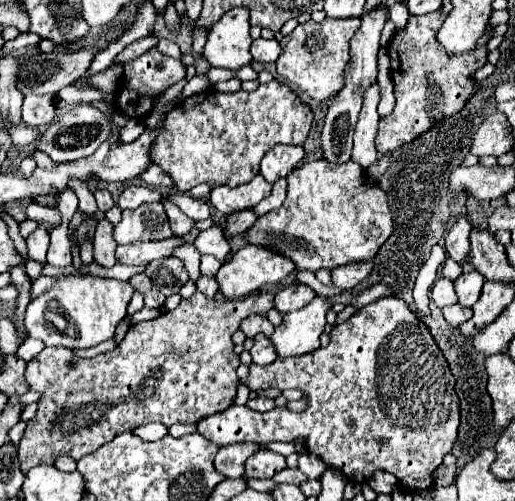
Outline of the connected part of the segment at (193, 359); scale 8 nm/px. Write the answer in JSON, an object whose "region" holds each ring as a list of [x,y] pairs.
{"region":[[[199,290],[191,296],[191,298],[183,298],[179,302],[179,306],[175,310],[167,310],[163,312],[159,318],[155,320],[149,320],[149,322],[137,322],[137,324],[131,324],[131,328],[127,330],[125,338],[117,344],[115,350],[111,352],[105,352],[105,354],[99,354],[95,358],[89,358],[89,360],[83,360],[83,358],[77,358],[71,350],[67,348],[45,348],[35,360],[31,360],[27,364],[27,382],[31,386],[31,390],[39,390],[43,394],[43,398],[39,400],[39,410],[37,410],[37,416],[33,420],[27,422],[27,430],[19,442],[19,448],[17,448],[17,454],[19,454],[19,462],[21,462],[21,468],[23,472],[31,470],[33,466],[37,464],[53,464],[55,458],[65,452],[69,454],[71,458],[79,460],[83,454],[91,454],[95,452],[99,446],[103,446],[105,442],[109,442],[111,438],[115,438],[117,434],[121,432],[129,432],[133,430],[135,426],[141,426],[141,424],[147,424],[147,422],[153,422],[153,420],[159,420],[161,424],[165,426],[171,426],[171,424],[197,424],[199,420],[211,416],[211,414],[217,414],[217,412],[223,412],[227,410],[233,400],[235,400],[235,392],[237,392],[237,384],[239,384],[239,378],[235,374],[235,368],[241,364],[239,362],[239,356],[235,356],[233,352],[233,342],[231,342],[231,336],[235,330],[239,330],[239,324],[241,320],[245,320],[249,314],[267,314],[271,308],[273,308],[273,298],[275,298],[275,292],[263,292],[263,294],[255,294],[255,296],[245,296],[243,300],[227,300],[227,298],[221,298],[221,296],[215,296],[215,298],[207,298],[205,294],[201,294]]]}

